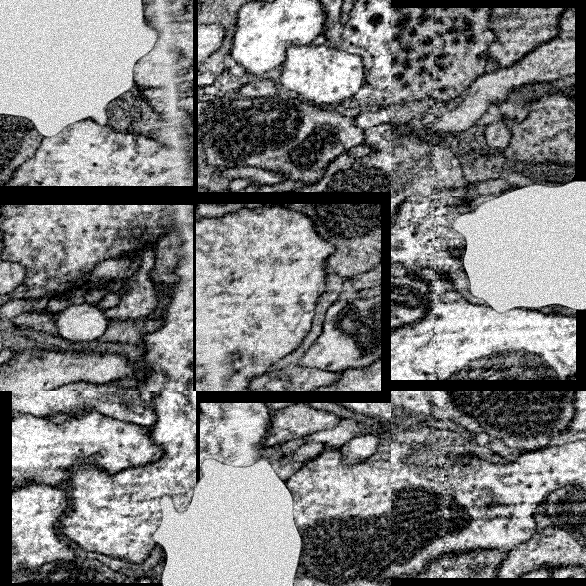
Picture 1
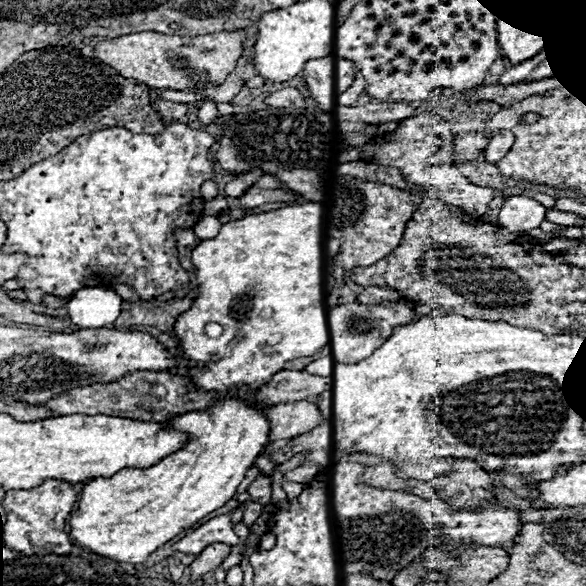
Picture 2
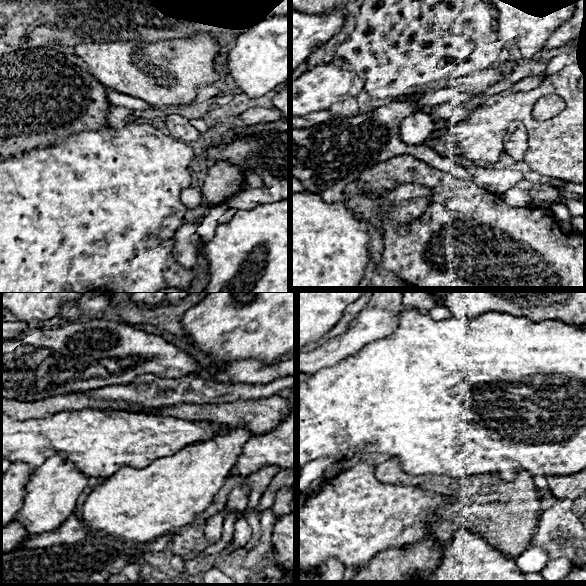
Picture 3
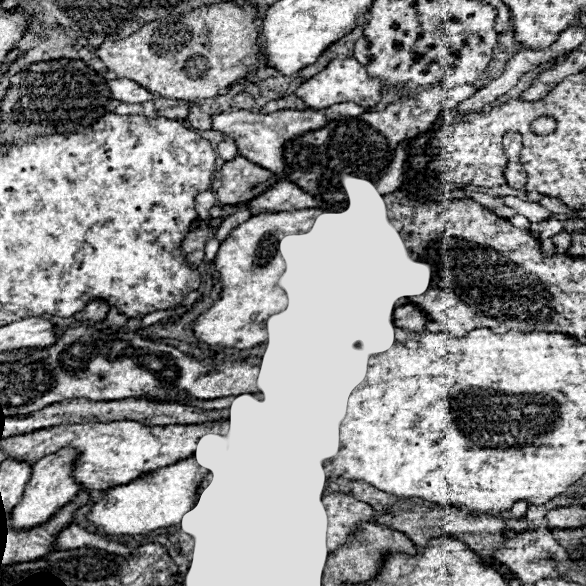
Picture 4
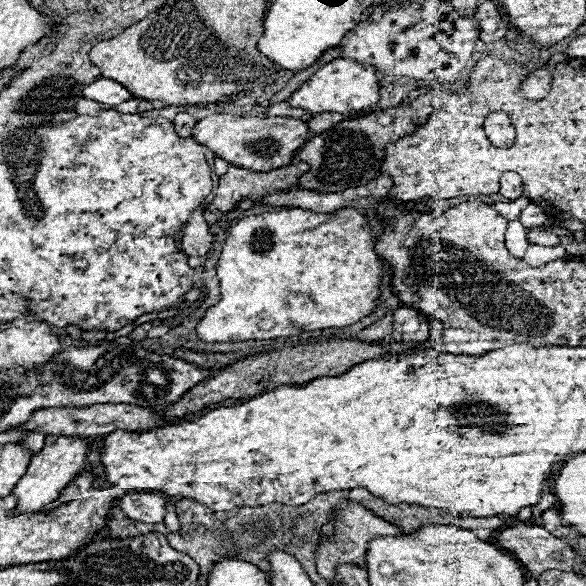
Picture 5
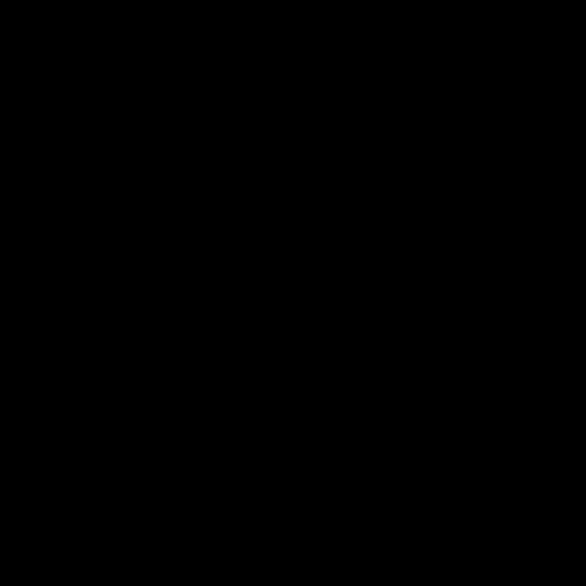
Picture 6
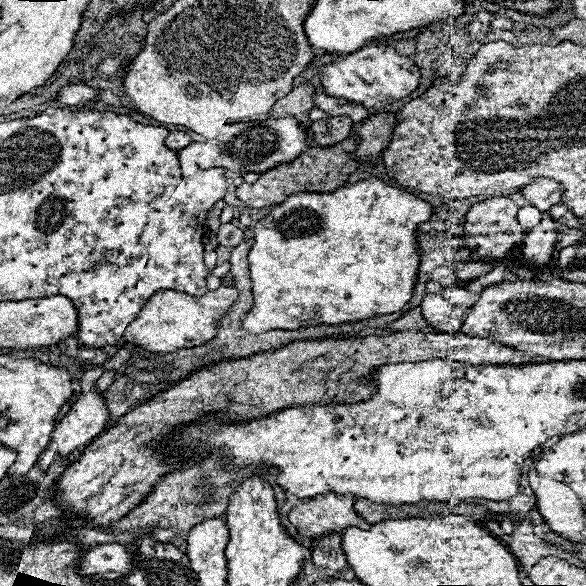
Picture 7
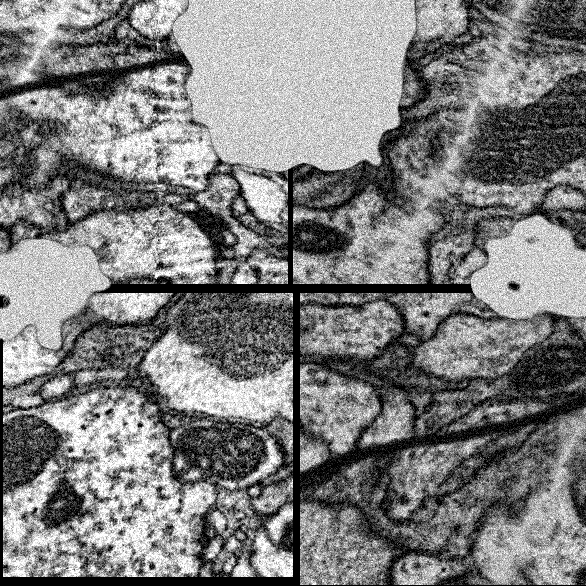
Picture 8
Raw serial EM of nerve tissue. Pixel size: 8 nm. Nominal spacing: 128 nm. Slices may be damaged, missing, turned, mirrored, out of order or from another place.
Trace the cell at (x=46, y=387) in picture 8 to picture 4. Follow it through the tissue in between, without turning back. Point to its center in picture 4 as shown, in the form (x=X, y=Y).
(x=124, y=91)

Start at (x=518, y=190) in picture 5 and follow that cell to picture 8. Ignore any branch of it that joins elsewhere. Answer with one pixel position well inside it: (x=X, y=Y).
(x=564, y=198)

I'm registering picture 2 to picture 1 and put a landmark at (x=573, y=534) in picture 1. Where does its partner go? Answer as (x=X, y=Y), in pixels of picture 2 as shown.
(x=565, y=549)

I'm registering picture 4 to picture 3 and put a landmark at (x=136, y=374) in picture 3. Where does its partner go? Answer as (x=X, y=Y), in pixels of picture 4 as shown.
(x=132, y=379)

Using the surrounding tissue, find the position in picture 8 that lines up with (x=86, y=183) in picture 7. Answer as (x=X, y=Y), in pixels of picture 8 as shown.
(x=90, y=470)

